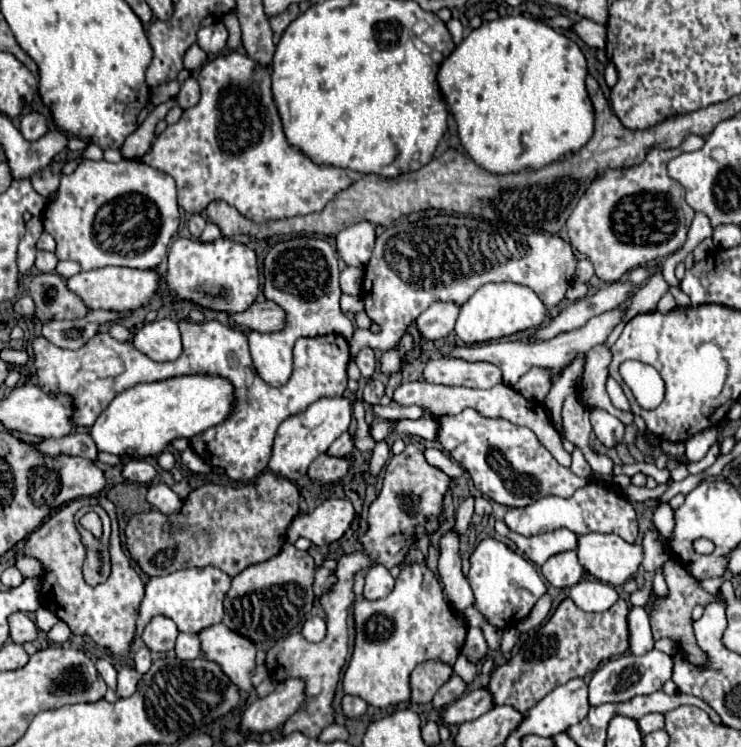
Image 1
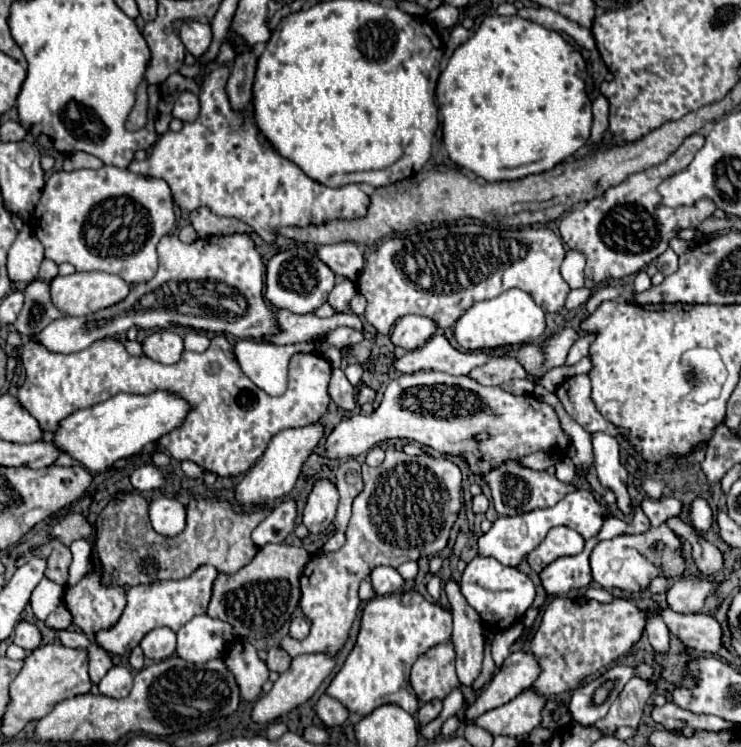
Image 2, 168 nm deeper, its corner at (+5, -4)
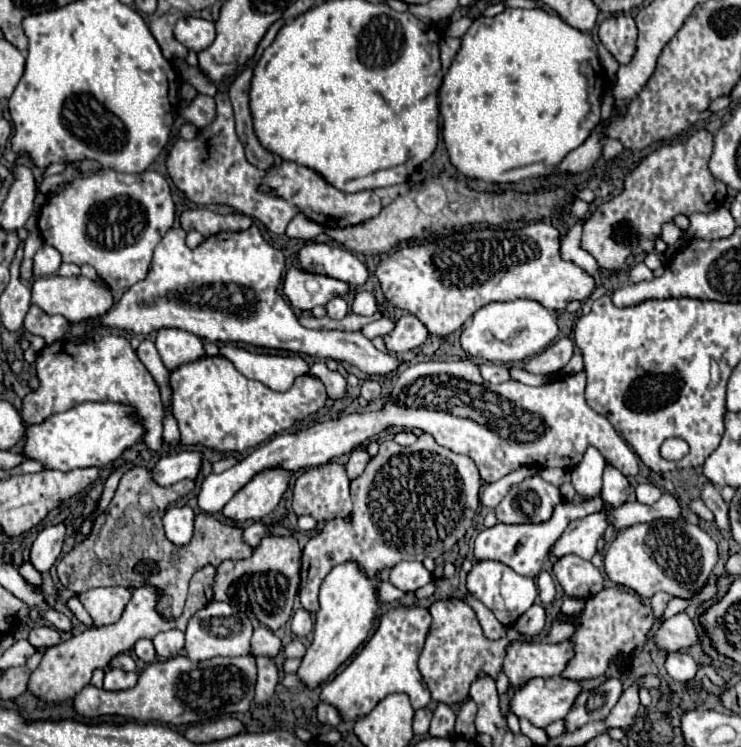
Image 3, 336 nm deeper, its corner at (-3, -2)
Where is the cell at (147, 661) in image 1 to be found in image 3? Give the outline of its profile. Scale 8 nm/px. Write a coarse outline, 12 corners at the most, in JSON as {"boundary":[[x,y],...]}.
{"boundary":[[149,639],[135,645],[135,653],[145,663],[155,661],[155,647]]}

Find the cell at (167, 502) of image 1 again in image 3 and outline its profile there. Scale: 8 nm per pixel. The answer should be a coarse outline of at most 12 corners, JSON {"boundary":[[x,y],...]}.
{"boundary":[[189,505],[167,509],[163,527],[175,545],[193,535],[195,511]]}

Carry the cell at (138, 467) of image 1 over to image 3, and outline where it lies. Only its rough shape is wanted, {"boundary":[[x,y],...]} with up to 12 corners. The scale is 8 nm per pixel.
{"boundary":[[197,451],[173,453],[151,469],[161,487],[195,479],[201,467]]}

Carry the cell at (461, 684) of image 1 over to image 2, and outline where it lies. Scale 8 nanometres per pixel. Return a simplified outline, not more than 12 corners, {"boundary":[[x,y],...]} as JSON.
{"boundary":[[429,701],[417,711],[419,725],[433,721],[443,701]]}

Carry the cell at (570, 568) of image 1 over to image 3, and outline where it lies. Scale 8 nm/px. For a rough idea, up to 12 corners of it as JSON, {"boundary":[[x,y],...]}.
{"boundary":[[577,555],[557,559],[553,573],[569,597],[603,589],[601,571]]}

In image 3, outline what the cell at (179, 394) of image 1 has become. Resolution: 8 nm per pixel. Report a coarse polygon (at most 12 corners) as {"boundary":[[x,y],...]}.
{"boundary":[[79,403],[27,425],[45,469],[105,467],[143,443],[133,405]]}

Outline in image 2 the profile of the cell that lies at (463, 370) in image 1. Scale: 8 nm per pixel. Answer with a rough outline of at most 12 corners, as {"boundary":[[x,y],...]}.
{"boundary":[[491,357],[469,377],[483,385],[527,377],[519,361]]}

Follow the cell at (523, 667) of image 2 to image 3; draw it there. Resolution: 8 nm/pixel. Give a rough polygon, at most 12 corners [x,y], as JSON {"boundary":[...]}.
{"boundary":[[513,643],[503,671],[511,687],[555,677],[571,643]]}

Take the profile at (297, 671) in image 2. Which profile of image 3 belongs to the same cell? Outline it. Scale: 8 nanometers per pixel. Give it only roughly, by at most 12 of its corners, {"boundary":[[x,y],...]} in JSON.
{"boundary":[[335,567],[319,591],[313,641],[297,677],[325,683],[367,639],[371,577]]}

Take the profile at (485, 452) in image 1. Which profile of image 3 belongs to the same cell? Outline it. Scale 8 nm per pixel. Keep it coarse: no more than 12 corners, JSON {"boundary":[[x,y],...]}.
{"boundary":[[529,475],[497,505],[499,523],[541,523],[559,487]]}

